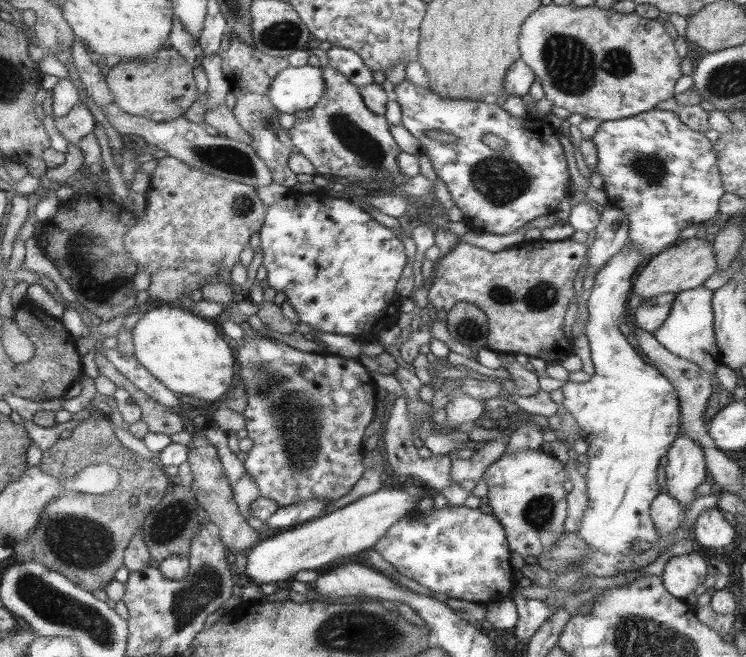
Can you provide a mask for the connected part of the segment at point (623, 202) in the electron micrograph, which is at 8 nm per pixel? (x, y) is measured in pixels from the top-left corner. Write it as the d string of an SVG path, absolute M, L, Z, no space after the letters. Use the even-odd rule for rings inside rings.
M651 109L647 112L635 114L627 118L620 118L619 120L600 122L595 130L595 134L591 136L593 147L596 150L596 172L603 178L602 190L607 195L607 207L617 208L627 218L629 222L628 244L625 250L637 250L644 258L652 259L656 254L673 246L679 241L678 235L681 230L692 225L699 225L717 218L719 200L724 194L722 182L717 167L716 152L713 148L712 142L705 138L704 133L699 133L689 129L685 124L679 121L676 110L665 111L659 109Z

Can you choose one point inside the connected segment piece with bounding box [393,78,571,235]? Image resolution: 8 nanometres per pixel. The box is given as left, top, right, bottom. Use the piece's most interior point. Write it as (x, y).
(498, 191)

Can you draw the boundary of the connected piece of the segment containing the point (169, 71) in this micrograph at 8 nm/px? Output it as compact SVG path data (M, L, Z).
M166 45L155 54L153 60L119 62L110 67L105 76L115 106L131 116L143 117L153 122L167 122L181 117L199 92L193 81L192 67L177 50Z

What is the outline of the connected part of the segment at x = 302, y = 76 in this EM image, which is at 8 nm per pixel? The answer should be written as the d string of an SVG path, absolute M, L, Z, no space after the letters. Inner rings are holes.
M289 67L277 72L267 88L267 97L277 112L293 114L315 106L323 94L320 67Z

